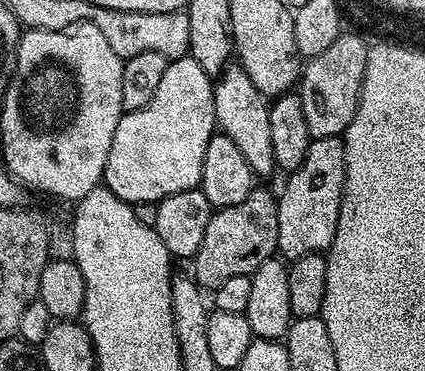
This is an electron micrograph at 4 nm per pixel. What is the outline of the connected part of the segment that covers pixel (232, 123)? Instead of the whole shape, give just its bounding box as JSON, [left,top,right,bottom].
[212,65,277,175]

